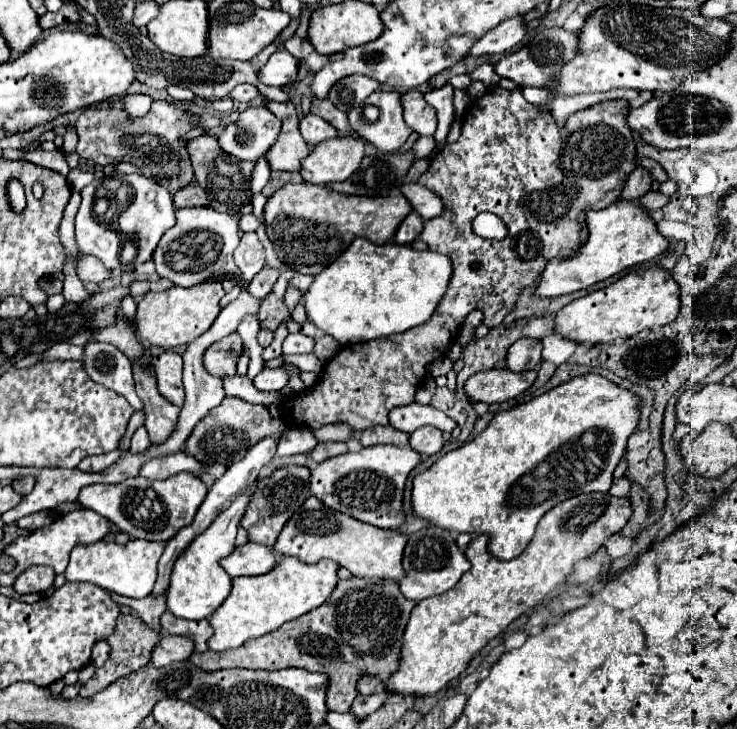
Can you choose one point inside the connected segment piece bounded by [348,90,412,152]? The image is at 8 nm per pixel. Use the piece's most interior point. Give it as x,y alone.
389,132

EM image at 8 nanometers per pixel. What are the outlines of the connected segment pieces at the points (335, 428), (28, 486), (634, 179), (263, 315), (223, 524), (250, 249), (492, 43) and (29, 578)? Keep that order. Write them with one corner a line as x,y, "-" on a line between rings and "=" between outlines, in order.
326,424
318,430
314,430
314,436
318,442
328,442
328,440
350,440
354,436
354,430
348,424
=
26,476
26,478
18,478
12,482
12,488
20,494
20,496
26,496
32,492
34,488
34,476
=
638,166
626,180
624,184
624,190
622,190
622,198
624,200
640,200
648,190
650,190
650,184
652,184
652,176
646,168
=
274,292
262,300
262,308
258,312
260,324
268,330
276,330
278,324
288,318
288,308
282,298
278,298
=
256,484
250,486
248,492
242,494
228,510
218,514
218,518
202,534
198,534
174,562
172,582
170,582
170,588
166,594
166,604
168,604
168,610
172,614
176,614
178,618
186,618
186,620
208,618
228,598
228,594
232,590
232,578
220,566
220,560
230,556
230,552
234,552
234,548
236,548
234,546
236,528
238,528
242,514
246,512
246,506
248,506
254,490
256,490
=
246,232
240,240
240,246
234,250
234,260
244,272
244,284
248,282
262,270
264,266
264,248
254,232
=
514,16
502,24
498,24
498,28
492,28
484,38
480,38
474,46
472,46
472,56
484,56
484,54
498,54
498,52
506,52
510,48
514,48
526,34
528,26
524,22
524,16
=
30,566
28,570
24,570
16,582
14,582
14,590
18,594
30,594
30,592
44,592
54,584
54,570
48,566

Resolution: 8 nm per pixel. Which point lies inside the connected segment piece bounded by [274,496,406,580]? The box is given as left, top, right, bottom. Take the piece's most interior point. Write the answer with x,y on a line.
315,532

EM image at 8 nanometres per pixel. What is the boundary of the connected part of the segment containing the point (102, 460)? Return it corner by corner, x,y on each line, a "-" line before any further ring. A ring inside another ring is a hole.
114,450
114,452
108,452
108,454
102,454
102,456
86,456
86,460
82,460
82,464
78,464
78,468
82,472
100,472
104,468
108,468
110,464
114,464
114,460
120,458
120,450

